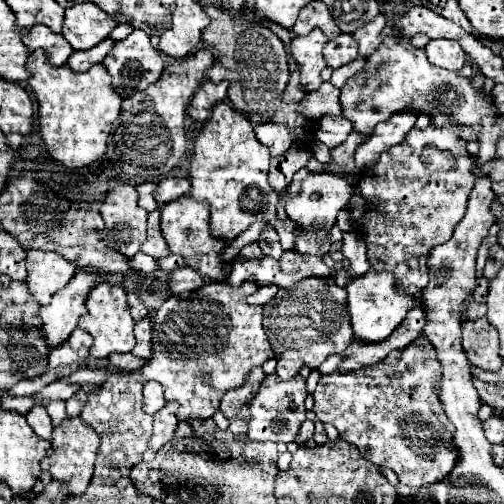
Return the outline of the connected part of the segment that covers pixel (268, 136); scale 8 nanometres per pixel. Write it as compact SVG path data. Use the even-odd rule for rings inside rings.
M274 122L260 124L256 126L256 138L268 146L272 156L282 156L292 146L290 132L284 124L274 124Z

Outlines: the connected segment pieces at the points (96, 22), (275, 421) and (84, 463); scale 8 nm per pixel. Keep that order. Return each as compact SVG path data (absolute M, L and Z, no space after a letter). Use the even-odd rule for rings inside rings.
M84 2L66 10L62 36L70 42L74 50L88 50L108 38L110 30L116 24L118 22L104 14L96 4Z
M268 374L262 382L260 392L250 402L250 420L248 420L246 436L256 442L266 442L266 440L284 442L284 444L296 442L300 424L306 420L306 408L304 408L306 396L308 396L306 378L302 378L300 374L296 374L288 382L280 380L276 374Z
M66 418L60 426L54 428L52 446L54 446L54 454L50 458L50 470L48 472L52 474L54 480L66 482L70 486L72 496L82 494L92 480L96 452L100 446L100 436L88 424L84 424L82 418Z

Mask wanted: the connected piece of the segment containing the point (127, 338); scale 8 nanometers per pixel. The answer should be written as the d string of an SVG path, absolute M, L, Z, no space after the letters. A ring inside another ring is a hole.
M102 282L90 292L86 306L88 306L88 316L82 316L78 326L94 338L90 356L106 358L112 352L132 352L132 348L136 346L136 338L134 338L134 320L130 316L128 302L126 302L126 292L120 286Z

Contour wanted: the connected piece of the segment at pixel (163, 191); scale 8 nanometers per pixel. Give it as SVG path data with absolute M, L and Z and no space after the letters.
M162 178L154 190L154 198L162 206L162 204L176 200L188 192L190 192L190 180L188 178Z

